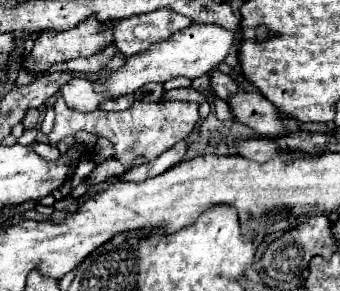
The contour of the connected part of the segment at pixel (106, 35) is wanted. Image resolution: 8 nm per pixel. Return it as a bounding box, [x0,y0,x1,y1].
[24,16,114,74]

